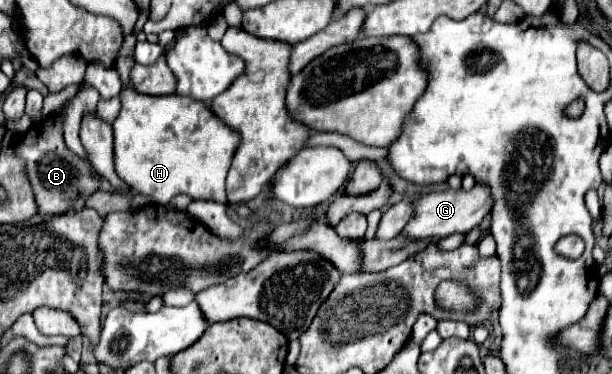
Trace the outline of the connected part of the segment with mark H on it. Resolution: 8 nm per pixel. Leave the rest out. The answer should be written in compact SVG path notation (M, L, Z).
M134 54L121 56L115 62L123 82L119 92L121 109L112 123L114 164L119 178L135 192L151 196L157 204L167 204L177 194L227 204L225 178L241 144L241 134L217 118L205 102L181 94L139 94L129 82L135 63Z

